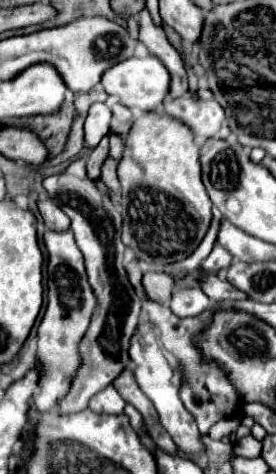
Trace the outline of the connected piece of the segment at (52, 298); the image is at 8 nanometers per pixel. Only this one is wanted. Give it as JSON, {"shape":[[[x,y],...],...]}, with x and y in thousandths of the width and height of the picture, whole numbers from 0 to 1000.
{"shape":[[[141,422],[141,447],[163,464],[178,485],[243,485],[243,489],[163,489],[156,511],[178,532],[178,561],[170,561],[170,654],[134,692],[141,734],[134,734],[134,772],[149,785],[141,827],[127,831],[120,848],[141,869],[185,869],[207,861],[207,844],[250,827],[250,802],[264,785],[279,785],[279,717],[308,709],[308,692],[322,692],[322,675],[351,633],[337,633],[337,608],[322,608],[315,574],[301,557],[293,527],[272,515],[264,489],[250,485],[243,451],[192,430],[192,422]]]}

